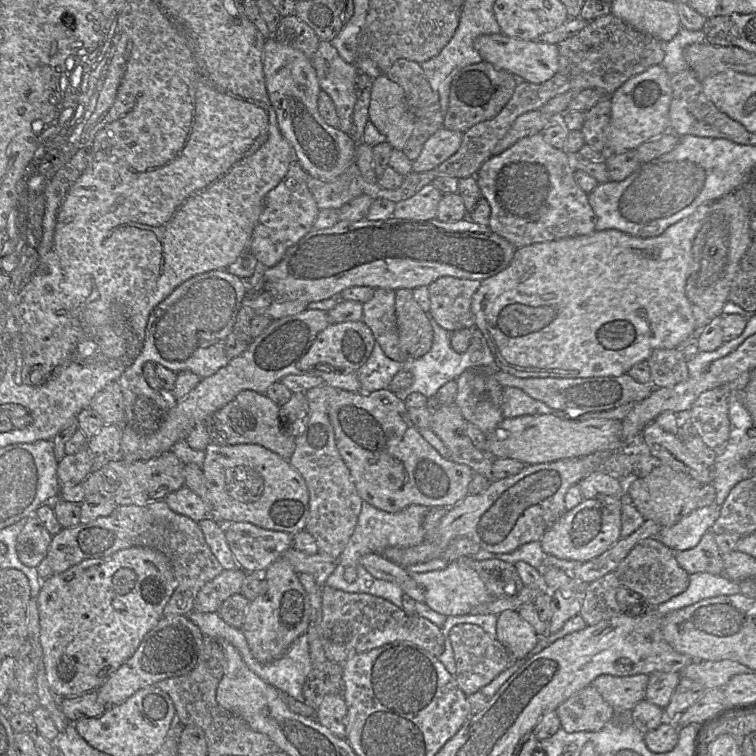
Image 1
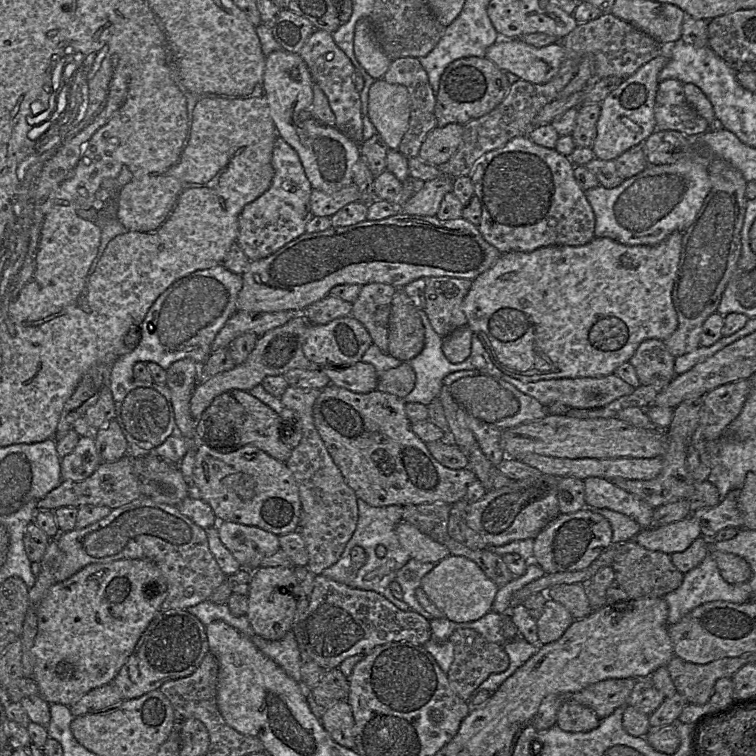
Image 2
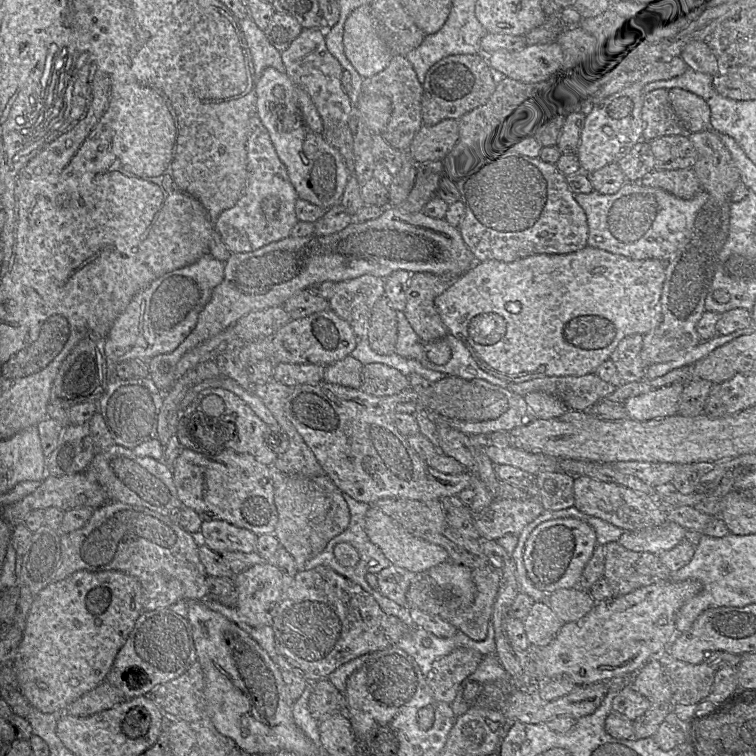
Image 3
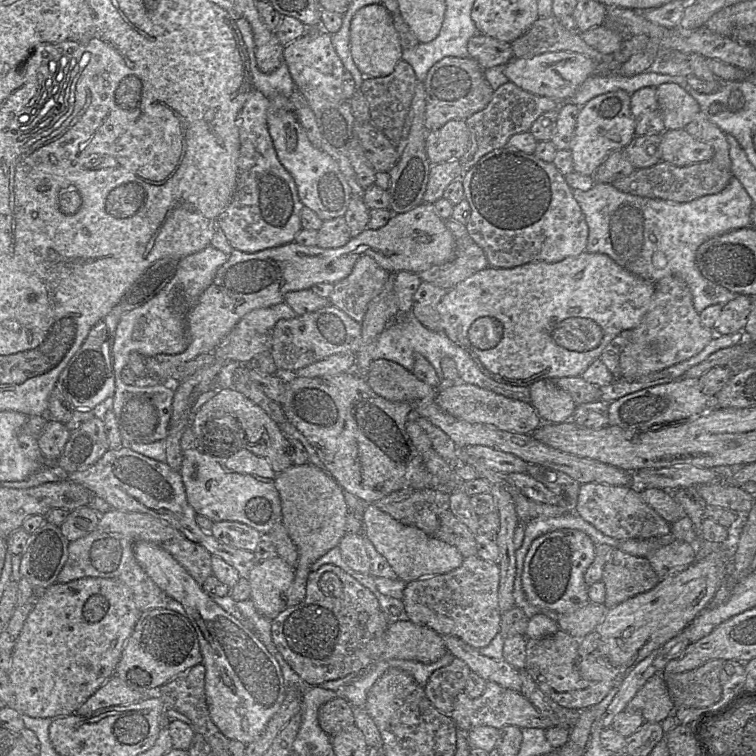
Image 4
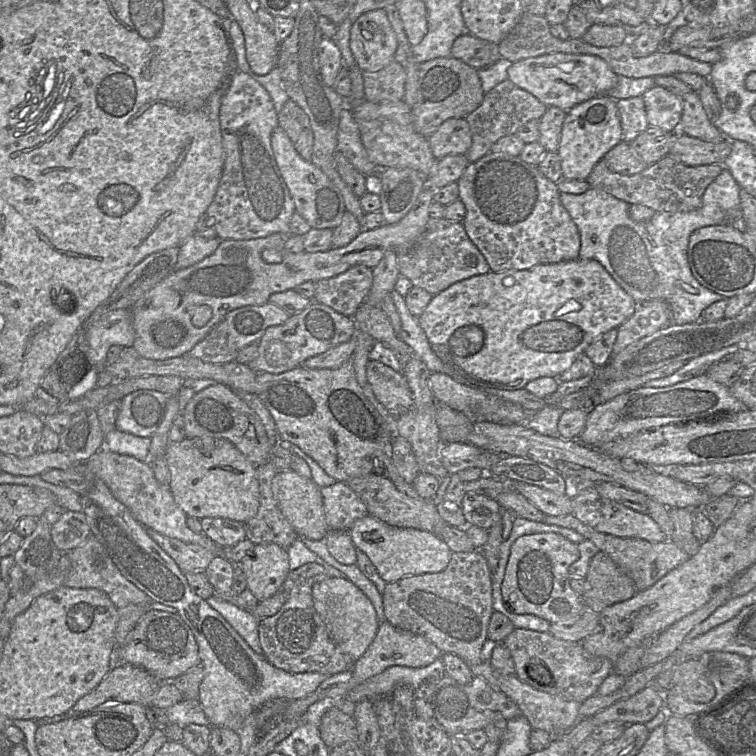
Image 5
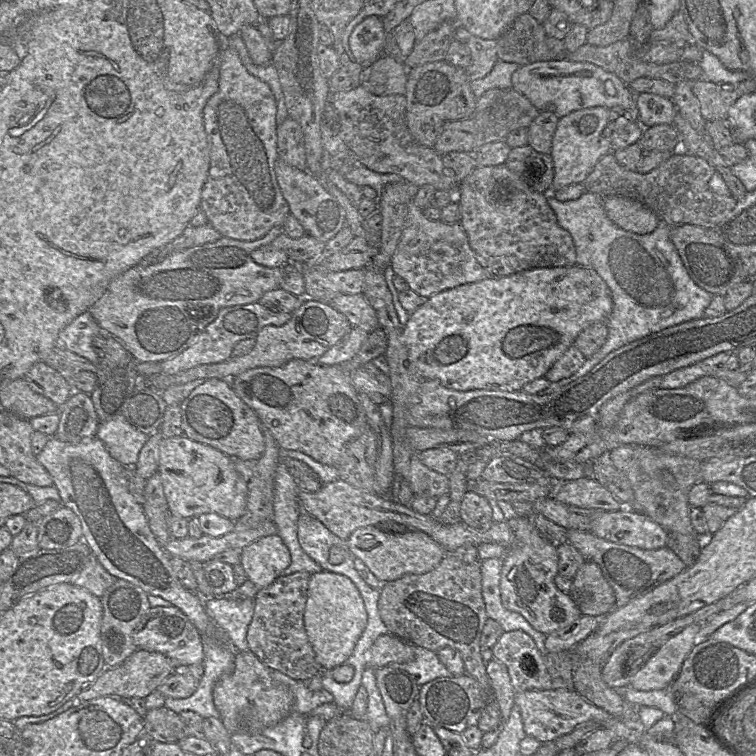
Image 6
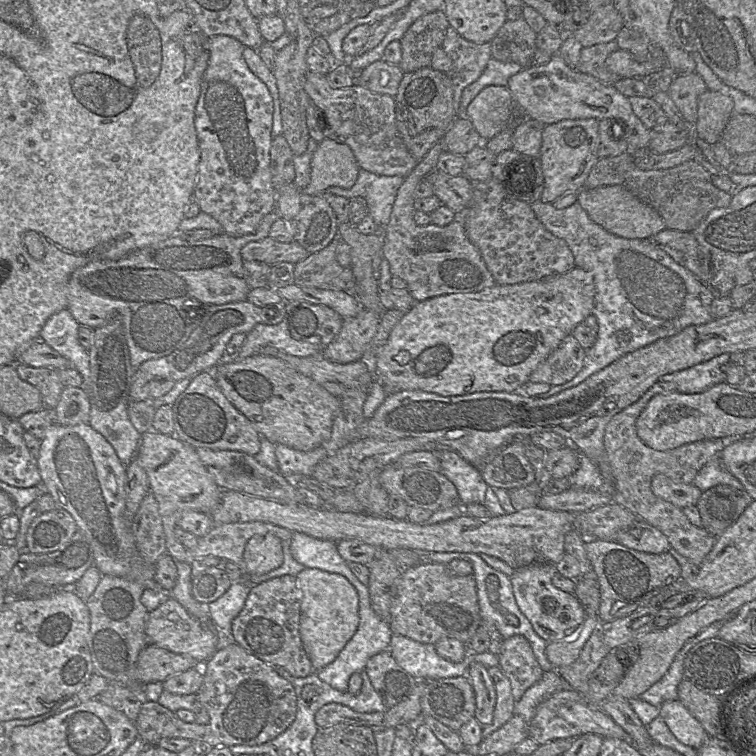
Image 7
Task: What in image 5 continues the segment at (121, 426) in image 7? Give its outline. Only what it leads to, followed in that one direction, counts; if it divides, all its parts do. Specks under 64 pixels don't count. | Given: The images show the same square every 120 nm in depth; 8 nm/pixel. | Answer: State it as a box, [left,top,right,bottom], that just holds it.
[104,428,151,463]

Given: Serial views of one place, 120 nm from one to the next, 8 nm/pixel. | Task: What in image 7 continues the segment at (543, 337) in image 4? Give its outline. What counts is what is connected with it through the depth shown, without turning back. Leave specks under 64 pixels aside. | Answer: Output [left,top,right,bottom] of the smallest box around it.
[371,268,595,396]

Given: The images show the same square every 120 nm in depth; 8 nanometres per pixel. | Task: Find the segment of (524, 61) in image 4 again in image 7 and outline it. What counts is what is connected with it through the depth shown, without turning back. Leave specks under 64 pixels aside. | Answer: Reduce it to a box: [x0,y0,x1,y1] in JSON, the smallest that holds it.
[508,53,651,155]

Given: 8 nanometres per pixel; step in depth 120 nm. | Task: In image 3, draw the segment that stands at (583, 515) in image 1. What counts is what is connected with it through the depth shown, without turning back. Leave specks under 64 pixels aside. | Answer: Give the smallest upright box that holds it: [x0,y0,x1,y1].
[525,518,597,594]

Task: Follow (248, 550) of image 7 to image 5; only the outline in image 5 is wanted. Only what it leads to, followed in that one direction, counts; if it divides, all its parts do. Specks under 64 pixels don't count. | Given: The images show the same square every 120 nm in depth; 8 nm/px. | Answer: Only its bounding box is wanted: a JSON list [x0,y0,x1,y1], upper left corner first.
[238,543,289,602]

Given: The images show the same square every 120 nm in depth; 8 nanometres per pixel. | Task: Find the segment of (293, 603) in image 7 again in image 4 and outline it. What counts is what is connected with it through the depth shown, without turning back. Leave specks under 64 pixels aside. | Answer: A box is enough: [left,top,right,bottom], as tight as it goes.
[271,564,389,687]

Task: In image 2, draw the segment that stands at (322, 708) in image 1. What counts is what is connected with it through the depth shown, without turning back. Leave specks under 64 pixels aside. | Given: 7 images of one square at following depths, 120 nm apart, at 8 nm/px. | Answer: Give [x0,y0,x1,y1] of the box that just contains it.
[320,700,355,749]

